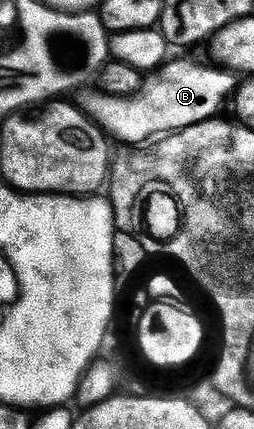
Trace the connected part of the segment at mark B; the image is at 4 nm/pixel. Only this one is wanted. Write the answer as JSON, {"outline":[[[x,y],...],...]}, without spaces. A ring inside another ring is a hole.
{"outline":[[[173,59],[153,72],[137,95],[107,94],[106,99],[90,95],[86,100],[81,100],[82,110],[115,140],[118,138],[122,143],[130,143],[126,145],[142,145],[171,131],[182,131],[186,127],[215,118],[221,112],[218,110],[222,102],[229,95],[231,98],[235,94],[235,72],[218,65],[205,67],[190,59]]]}

